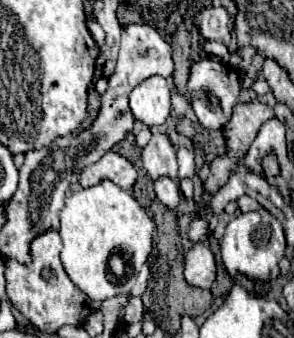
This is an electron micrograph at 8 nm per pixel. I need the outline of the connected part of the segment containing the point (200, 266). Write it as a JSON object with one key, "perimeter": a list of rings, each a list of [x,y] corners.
{"perimeter":[[[200,242],[194,244],[184,258],[184,278],[190,286],[198,286],[198,288],[206,288],[210,290],[210,286],[216,280],[216,262],[214,262],[214,254],[210,252],[210,248]]]}

